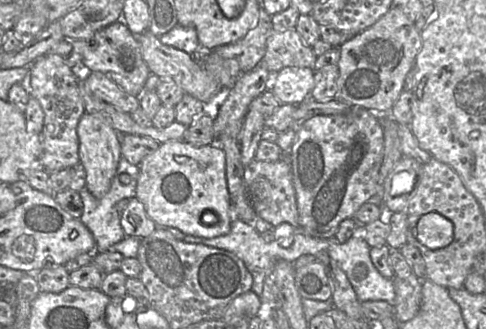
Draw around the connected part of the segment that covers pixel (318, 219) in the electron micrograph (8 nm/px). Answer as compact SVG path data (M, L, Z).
M351 106L349 110L338 115L317 115L299 124L296 139L289 151L289 158L292 168L293 185L296 193L296 203L298 210L299 227L305 234L321 239L332 239L338 229L341 221L347 218L353 218L358 209L367 201L380 203L379 199L379 171L383 161L384 141L383 127L380 123L379 114L367 110L360 106Z

